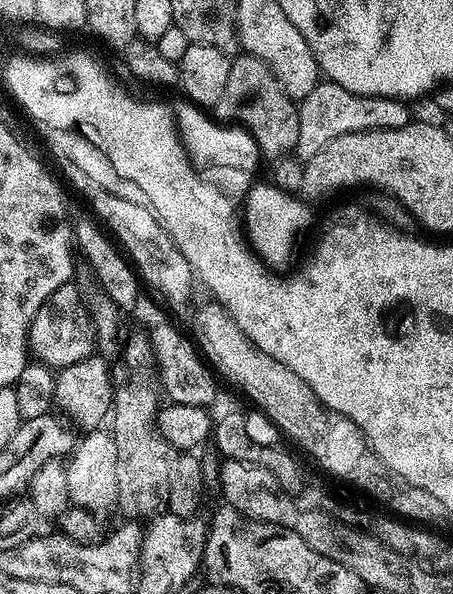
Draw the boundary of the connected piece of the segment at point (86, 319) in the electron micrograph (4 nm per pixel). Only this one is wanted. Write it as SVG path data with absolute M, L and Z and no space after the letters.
M69 282L58 286L58 290L54 290L52 297L40 307L30 322L28 351L39 363L53 370L82 362L94 352L94 324L89 309L88 312L84 309L84 300L74 285Z

